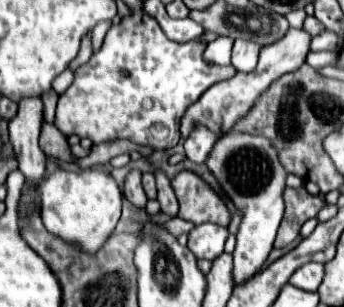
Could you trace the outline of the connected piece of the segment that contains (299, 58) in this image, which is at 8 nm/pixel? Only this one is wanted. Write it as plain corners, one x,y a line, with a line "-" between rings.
290,28
288,34
280,42
262,48
258,66
252,72
236,72
236,76
232,76
230,80
222,80
222,82
216,82
214,86
210,86
210,90
206,90
206,94
202,94
202,98
198,98
198,102
194,102
194,106
190,106
190,110
186,112
186,118
182,118
182,138
186,138
186,134
190,134
190,130
194,128
194,122
202,122
204,126
210,126
210,130
214,130
216,134
226,134
234,126
234,122
252,108
256,98
276,78
280,78
286,72
298,70
306,62
306,56
310,52
310,40
312,40
312,36
306,30

